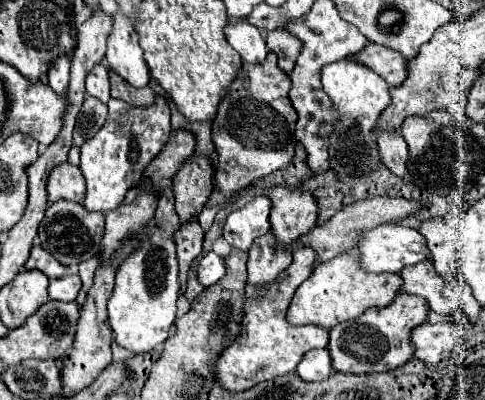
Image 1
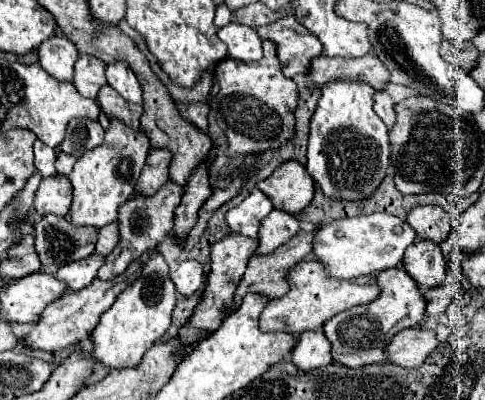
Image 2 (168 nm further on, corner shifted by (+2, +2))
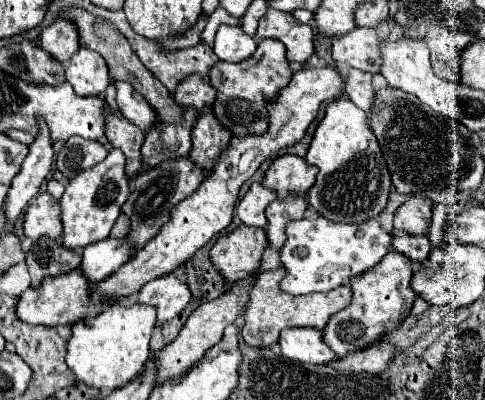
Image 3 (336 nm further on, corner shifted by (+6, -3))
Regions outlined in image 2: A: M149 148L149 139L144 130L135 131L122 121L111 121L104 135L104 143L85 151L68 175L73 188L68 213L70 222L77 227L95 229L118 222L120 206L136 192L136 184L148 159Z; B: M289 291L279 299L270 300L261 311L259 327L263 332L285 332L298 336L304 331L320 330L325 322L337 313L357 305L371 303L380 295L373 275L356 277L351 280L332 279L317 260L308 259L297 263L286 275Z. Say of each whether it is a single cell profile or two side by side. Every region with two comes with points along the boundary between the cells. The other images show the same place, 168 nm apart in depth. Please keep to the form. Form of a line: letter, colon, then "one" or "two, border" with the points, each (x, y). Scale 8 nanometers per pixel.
A: one
B: one

